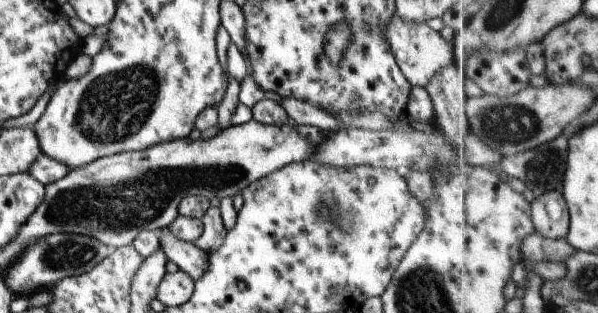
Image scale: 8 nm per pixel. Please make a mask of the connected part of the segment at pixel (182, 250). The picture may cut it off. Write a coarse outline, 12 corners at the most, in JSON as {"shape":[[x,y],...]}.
{"shape":[[158,230],[162,250],[192,280],[206,274],[207,252]]}

